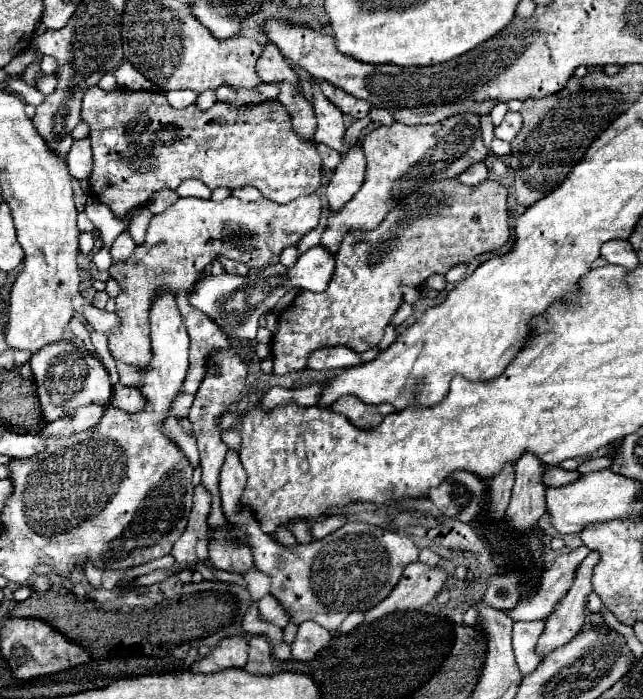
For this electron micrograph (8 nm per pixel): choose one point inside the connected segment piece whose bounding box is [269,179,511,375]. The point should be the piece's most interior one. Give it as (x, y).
(427, 233)

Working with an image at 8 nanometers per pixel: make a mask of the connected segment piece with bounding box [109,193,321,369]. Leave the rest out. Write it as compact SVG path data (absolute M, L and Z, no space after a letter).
M307 195L299 197L299 201L291 203L275 203L269 199L261 199L255 203L245 203L237 197L229 197L221 203L217 201L205 201L205 199L179 199L173 203L169 209L163 213L155 215L151 219L151 225L147 229L145 241L135 249L135 253L125 261L125 263L113 263L109 269L109 275L115 277L121 285L121 293L115 299L115 313L121 317L123 325L115 335L109 337L109 351L115 359L135 365L139 369L147 369L151 363L151 343L147 337L147 313L151 307L151 299L159 289L191 289L197 281L197 275L217 259L217 255L225 255L229 259L235 259L239 263L245 263L249 267L265 267L273 255L279 255L285 247L297 243L303 235L313 231L319 223L319 213L321 213L321 199L319 195Z

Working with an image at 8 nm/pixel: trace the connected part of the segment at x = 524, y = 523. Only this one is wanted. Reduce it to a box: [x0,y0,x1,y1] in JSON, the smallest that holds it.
[507,453,545,531]

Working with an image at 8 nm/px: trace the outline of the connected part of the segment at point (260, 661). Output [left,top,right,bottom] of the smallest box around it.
[245,635,273,675]

